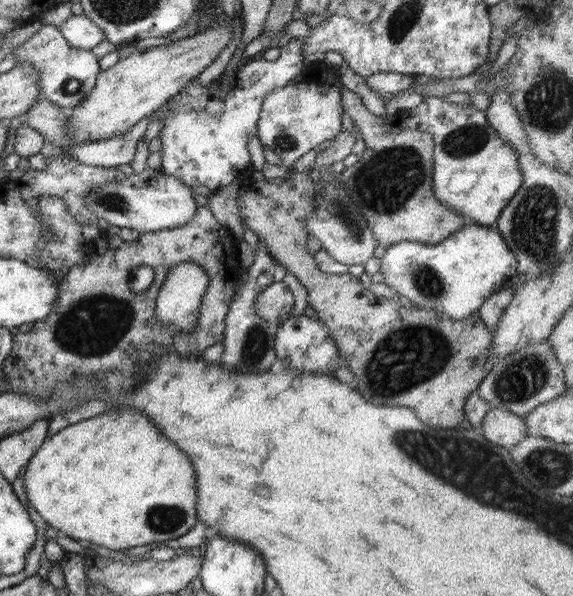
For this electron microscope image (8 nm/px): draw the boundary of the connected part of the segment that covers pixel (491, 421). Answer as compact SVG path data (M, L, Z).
M493 407L482 422L478 431L490 443L508 449L516 446L528 436L526 420L506 410Z

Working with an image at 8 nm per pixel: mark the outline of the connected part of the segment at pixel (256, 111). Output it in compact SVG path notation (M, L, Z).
M291 39L284 47L278 48L278 58L275 62L268 62L258 55L248 59L246 64L238 66L232 74L224 72L217 80L209 84L201 84L197 78L187 82L185 87L171 96L159 109L152 114L162 121L159 134L162 142L162 164L160 172L179 178L191 188L197 185L206 186L217 191L238 180L241 184L249 178L253 171L248 153L248 140L257 134L257 122L261 113L264 97L272 90L286 86L296 76L299 76L310 65L303 55L303 40Z

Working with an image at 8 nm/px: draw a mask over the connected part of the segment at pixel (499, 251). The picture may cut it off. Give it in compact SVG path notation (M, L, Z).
M474 223L464 225L452 233L448 240L434 245L408 241L393 244L386 249L380 262L379 271L385 276L383 282L394 288L400 296L417 308L438 311L456 321L478 312L482 303L492 294L504 289L515 290L519 285L516 255L508 248L502 235L498 230Z

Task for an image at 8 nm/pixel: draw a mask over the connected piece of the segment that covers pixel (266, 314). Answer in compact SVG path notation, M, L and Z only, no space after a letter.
M283 280L270 283L255 297L255 313L272 324L288 318L295 305L294 293Z

